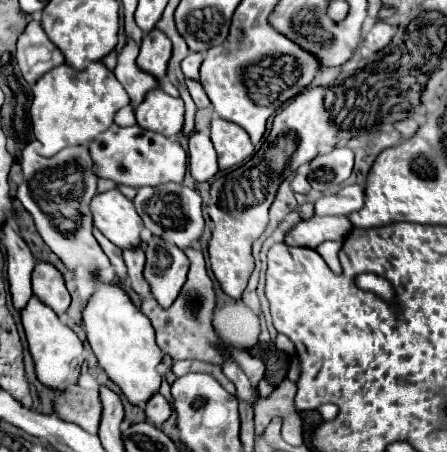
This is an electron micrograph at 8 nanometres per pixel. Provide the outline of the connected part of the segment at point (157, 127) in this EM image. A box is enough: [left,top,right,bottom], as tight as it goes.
[136,88,184,136]

